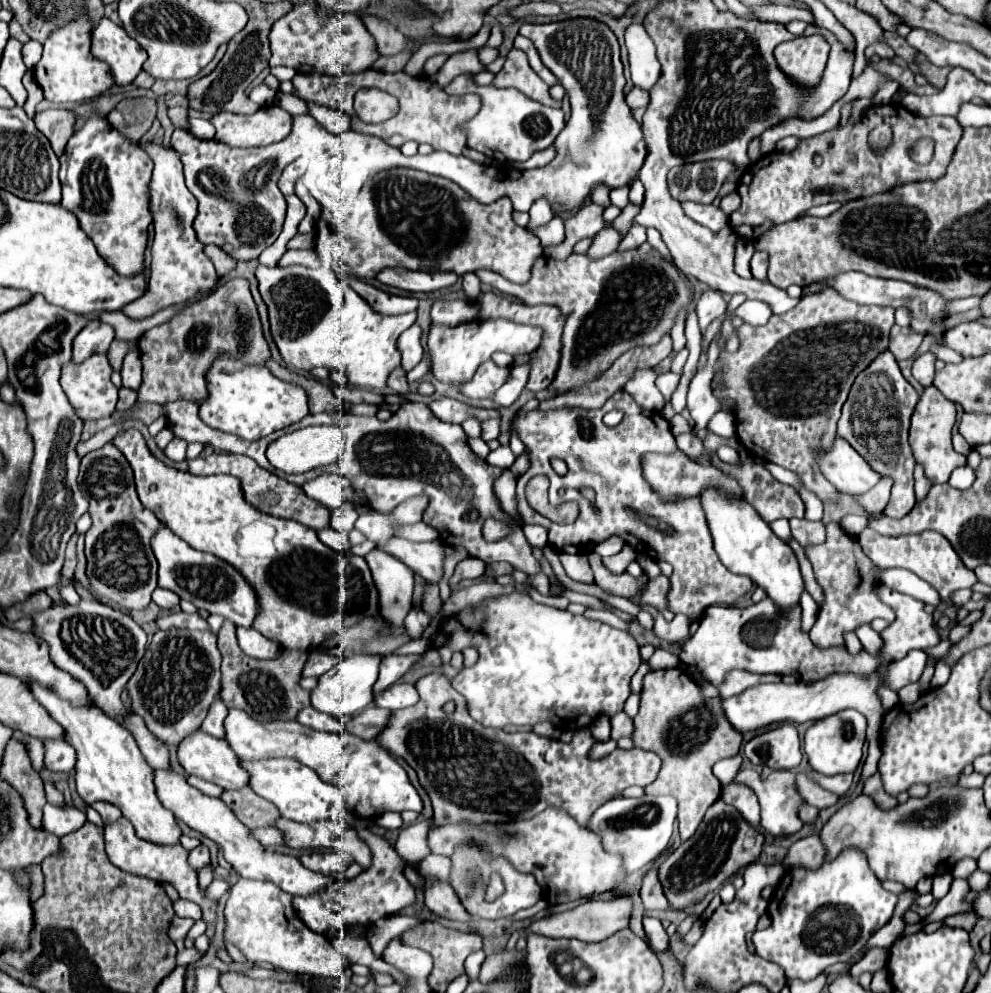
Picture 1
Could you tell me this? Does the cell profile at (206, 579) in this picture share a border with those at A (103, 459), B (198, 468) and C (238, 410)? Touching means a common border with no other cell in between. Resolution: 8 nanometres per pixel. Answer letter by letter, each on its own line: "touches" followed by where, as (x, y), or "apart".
A: touches (154, 555)
B: apart
C: apart

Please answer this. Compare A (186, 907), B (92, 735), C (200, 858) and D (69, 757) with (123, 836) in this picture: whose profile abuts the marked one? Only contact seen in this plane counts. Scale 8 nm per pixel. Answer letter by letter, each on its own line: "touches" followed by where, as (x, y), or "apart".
A: touches (195, 903)
B: touches (144, 839)
C: touches (187, 860)
D: apart

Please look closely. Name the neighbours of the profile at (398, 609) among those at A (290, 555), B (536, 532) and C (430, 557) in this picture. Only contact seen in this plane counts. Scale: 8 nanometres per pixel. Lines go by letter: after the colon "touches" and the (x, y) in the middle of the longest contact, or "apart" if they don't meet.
A: touches (375, 585)
B: apart
C: touches (398, 559)

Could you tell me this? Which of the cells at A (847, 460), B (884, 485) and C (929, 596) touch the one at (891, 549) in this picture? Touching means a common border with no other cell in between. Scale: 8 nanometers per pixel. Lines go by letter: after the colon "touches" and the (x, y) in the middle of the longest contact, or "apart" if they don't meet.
A: apart
B: apart
C: touches (919, 577)

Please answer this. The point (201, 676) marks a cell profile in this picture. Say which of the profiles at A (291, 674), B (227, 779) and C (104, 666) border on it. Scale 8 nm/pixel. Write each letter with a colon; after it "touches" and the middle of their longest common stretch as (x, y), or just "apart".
A: touches (220, 664)
B: touches (188, 736)
C: touches (136, 667)

